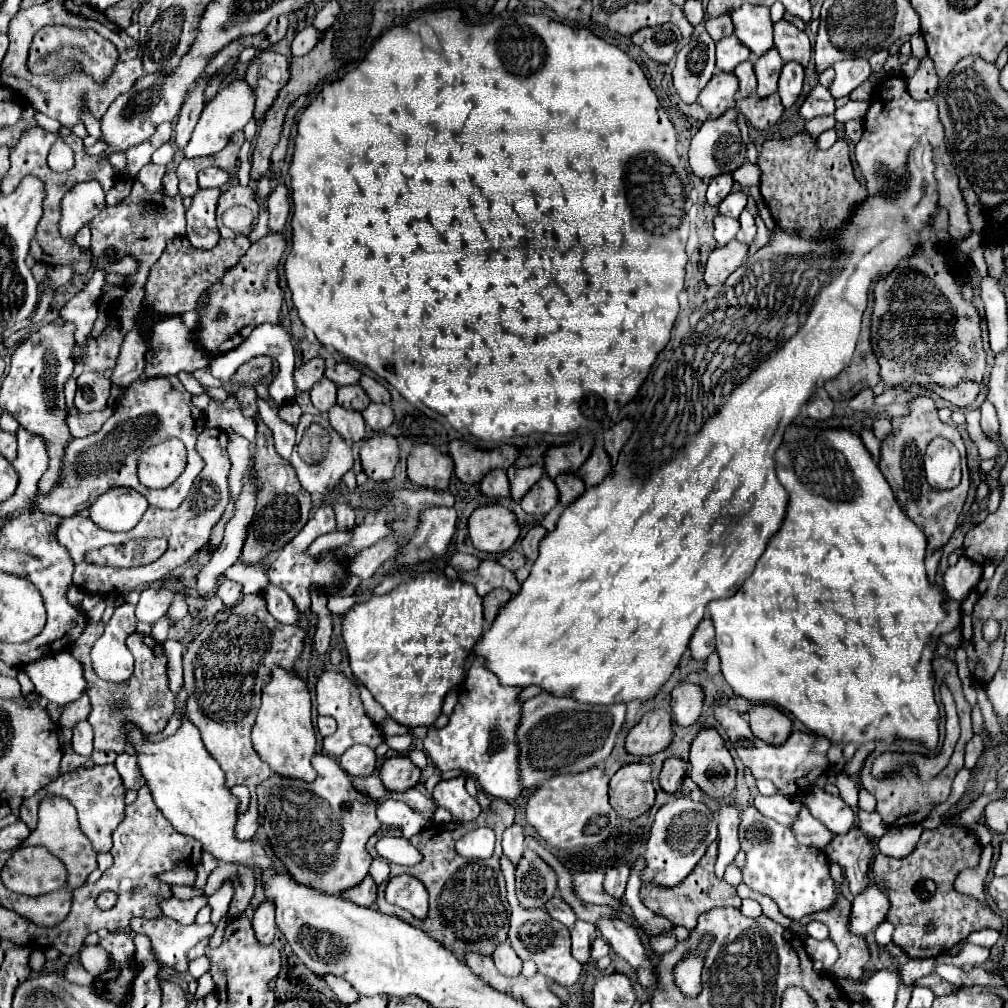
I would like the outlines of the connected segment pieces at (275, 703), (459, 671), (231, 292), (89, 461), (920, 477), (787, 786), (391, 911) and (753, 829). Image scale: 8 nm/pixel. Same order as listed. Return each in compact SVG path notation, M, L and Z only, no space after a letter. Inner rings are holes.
M272 668L270 682L262 686L262 704L252 726L252 744L272 772L306 782L316 778L316 770L310 766L310 758L316 750L316 732L310 720L310 690L296 670Z
M416 570L412 576L414 578L410 578L410 582L402 582L388 594L372 596L370 600L352 606L342 624L342 638L346 642L354 678L370 690L374 700L396 722L408 728L430 726L440 716L446 692L464 680L464 662L478 642L484 626L482 598L476 594L472 584L452 580L436 572Z
M268 234L256 240L248 252L240 258L240 262L226 270L224 278L208 288L204 294L208 296L208 304L198 306L196 312L200 314L196 336L200 344L216 344L220 352L234 350L242 344L256 326L270 322L280 324L280 306L282 306L282 290L278 288L278 262L286 250L286 242L280 234ZM214 310L224 310L226 320L214 322Z
M176 376L148 378L146 382L136 380L126 388L124 398L98 432L86 438L72 438L68 442L62 456L62 470L58 478L60 482L56 482L48 494L36 492L26 510L68 518L80 510L86 510L100 494L116 486L132 486L132 490L138 488L150 506L174 510L188 496L192 482L204 468L204 460L196 450L196 438L204 430L204 422L204 412L192 402L192 394L180 384ZM168 438L178 438L184 442L188 450L188 470L184 470L184 474L180 474L180 478L166 490L150 490L138 482L138 458L144 450Z
M918 394L916 398L912 398L908 402L908 414L902 418L892 418L892 432L882 440L882 448L880 448L880 460L878 460L878 468L884 474L884 478L888 478L888 482L894 488L896 500L902 506L904 514L926 534L928 540L928 548L926 548L926 556L934 554L936 550L940 550L950 538L952 532L956 530L956 522L960 516L960 510L966 502L968 496L968 488L970 488L970 478L968 478L968 465L966 447L960 432L938 420L938 410L932 398ZM936 436L942 436L952 442L960 453L960 463L962 469L962 477L960 484L952 490L932 490L928 486L928 482L924 480L924 470L922 470L922 456L924 450L928 446L928 442Z
M714 706L714 714L716 718L722 722L722 726L726 728L726 734L728 734L728 740L734 744L734 750L740 758L740 762L752 770L752 776L754 778L768 778L774 782L778 794L782 796L802 796L806 788L800 788L798 780L800 778L806 778L808 774L812 774L812 786L816 786L816 780L814 778L820 778L828 768L830 768L830 762L828 762L828 748L830 748L830 740L828 738L822 738L822 736L816 736L816 734L810 734L810 732L802 732L802 730L794 730L790 734L790 738L780 744L780 746L770 746L762 740L758 740L748 722L744 720L742 714L738 714L736 710L728 708L728 706Z
M492 800L488 810L482 810L482 814L472 822L450 822L450 824L430 824L420 834L412 836L410 842L418 848L422 854L422 862L416 866L396 866L390 864L389 878L379 885L376 906L384 914L397 916L399 919L420 926L428 936L436 938L444 946L448 946L454 954L462 958L464 952L476 950L484 954L492 954L498 944L508 942L508 900L506 900L506 886L504 876L500 870L500 838L506 828L514 824L514 808L506 800ZM488 826L496 832L496 850L494 856L488 860L468 860L460 856L454 850L454 842L464 836L472 828ZM396 874L412 874L418 880L424 882L428 894L430 894L430 912L428 920L420 922L407 910L390 905L385 899L385 888L389 879Z
M746 806L740 812L740 846L746 852L746 864L742 870L744 884L760 894L770 896L780 912L792 920L826 910L836 896L834 880L830 878L830 862L826 854L812 846L802 846L792 838L790 828L764 818L754 806Z

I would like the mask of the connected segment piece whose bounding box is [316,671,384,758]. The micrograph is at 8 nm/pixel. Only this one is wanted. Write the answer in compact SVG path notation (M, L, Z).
M325 671L318 678L316 684L316 702L318 702L318 714L332 716L338 722L338 730L332 736L326 736L322 746L330 756L340 756L344 750L348 750L354 744L366 744L370 748L378 748L384 742L382 730L376 726L374 720L370 720L364 712L364 706L360 702L360 694L350 678L337 671Z

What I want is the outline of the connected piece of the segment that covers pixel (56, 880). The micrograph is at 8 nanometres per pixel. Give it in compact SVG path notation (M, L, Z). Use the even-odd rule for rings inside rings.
M40 846L18 848L2 868L2 882L18 894L48 894L68 882L66 866Z

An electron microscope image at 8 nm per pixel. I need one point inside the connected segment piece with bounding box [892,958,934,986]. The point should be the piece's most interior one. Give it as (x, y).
(913, 969)

